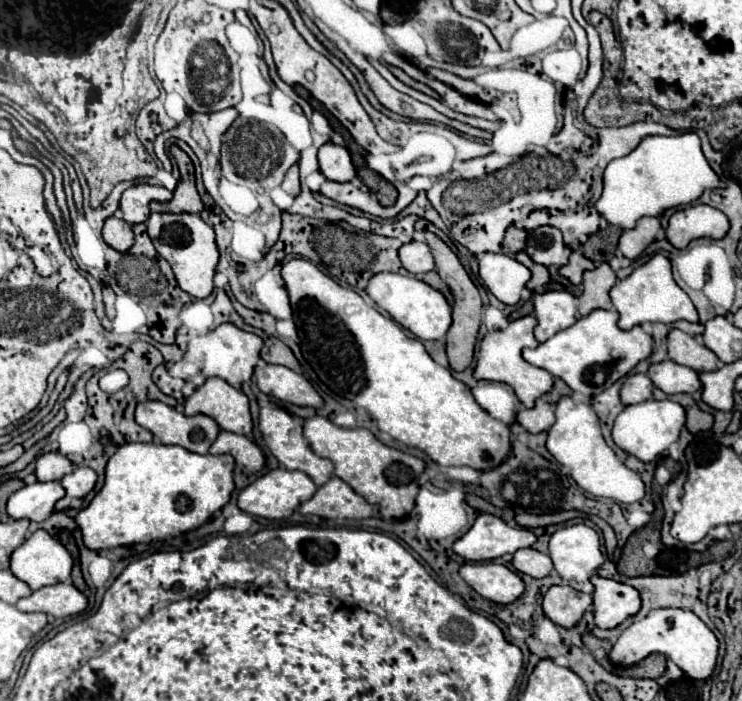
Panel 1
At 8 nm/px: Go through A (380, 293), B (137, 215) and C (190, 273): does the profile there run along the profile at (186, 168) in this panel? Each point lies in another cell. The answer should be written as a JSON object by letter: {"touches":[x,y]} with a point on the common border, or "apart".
{"A":"apart","B":{"touches":[164,201]},"C":{"touches":[185,212]}}

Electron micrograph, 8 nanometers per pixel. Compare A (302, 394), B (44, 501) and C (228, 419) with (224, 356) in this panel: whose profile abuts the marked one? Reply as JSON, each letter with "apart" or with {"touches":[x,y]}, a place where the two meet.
{"A":{"touches":[253,371]},"B":"apart","C":{"touches":[221,379]}}

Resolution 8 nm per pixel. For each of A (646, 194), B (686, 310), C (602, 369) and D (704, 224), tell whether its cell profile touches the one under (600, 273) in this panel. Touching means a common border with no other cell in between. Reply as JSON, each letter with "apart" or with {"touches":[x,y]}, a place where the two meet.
{"A":"apart","B":{"touches":[609,294]},"C":{"touches":[596,309]},"D":"apart"}

